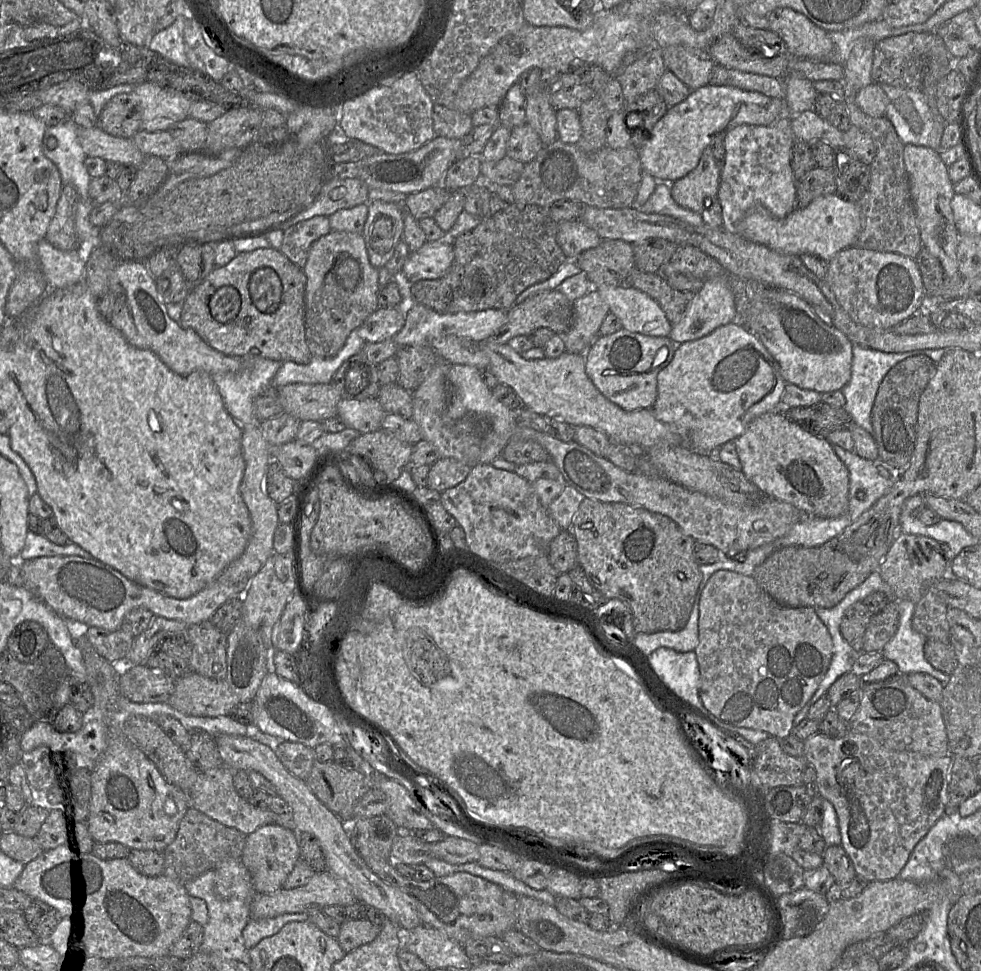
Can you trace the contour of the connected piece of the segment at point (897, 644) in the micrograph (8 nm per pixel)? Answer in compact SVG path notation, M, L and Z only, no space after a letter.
M899 600L899 626L894 637L883 647L884 659L898 665L900 674L909 675L914 672L927 673L944 685L951 675L935 669L924 656L924 645L928 639L912 627L912 619L916 602Z

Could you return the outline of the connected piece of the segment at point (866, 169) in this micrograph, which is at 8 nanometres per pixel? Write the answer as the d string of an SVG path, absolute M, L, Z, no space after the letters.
M846 147L835 149L832 172L836 194L846 201L857 203L869 188L870 165Z

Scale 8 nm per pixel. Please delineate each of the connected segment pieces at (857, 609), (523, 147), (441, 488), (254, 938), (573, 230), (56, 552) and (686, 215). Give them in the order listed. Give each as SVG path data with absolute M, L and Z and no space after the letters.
M855 602L845 612L840 624L844 639L856 651L862 651L866 627L873 614L863 602Z
M525 123L511 130L506 155L527 164L537 156L543 146L544 143L538 133Z
M439 458L430 467L427 487L442 493L463 482L471 469L454 458Z
M287 913L274 918L250 919L243 930L245 947L250 950L262 939L278 933L285 924L293 921L309 921L311 914Z
M581 220L563 221L558 224L557 242L568 260L591 248L597 247L602 239Z
M28 531L25 545L18 556L16 562L24 562L37 557L77 555L85 558L93 558L91 553L79 545L70 542L67 545L58 545L45 536Z
M659 182L650 198L645 204L638 207L644 213L657 213L672 216L692 226L703 225L702 213L688 210L672 198L671 183Z

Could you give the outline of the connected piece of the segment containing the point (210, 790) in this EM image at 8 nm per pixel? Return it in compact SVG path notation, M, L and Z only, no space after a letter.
M224 765L200 773L189 792L191 807L223 825L236 828L245 835L251 834L261 826L275 823L276 813L270 809L253 806L237 793L233 784L233 776L233 771Z

